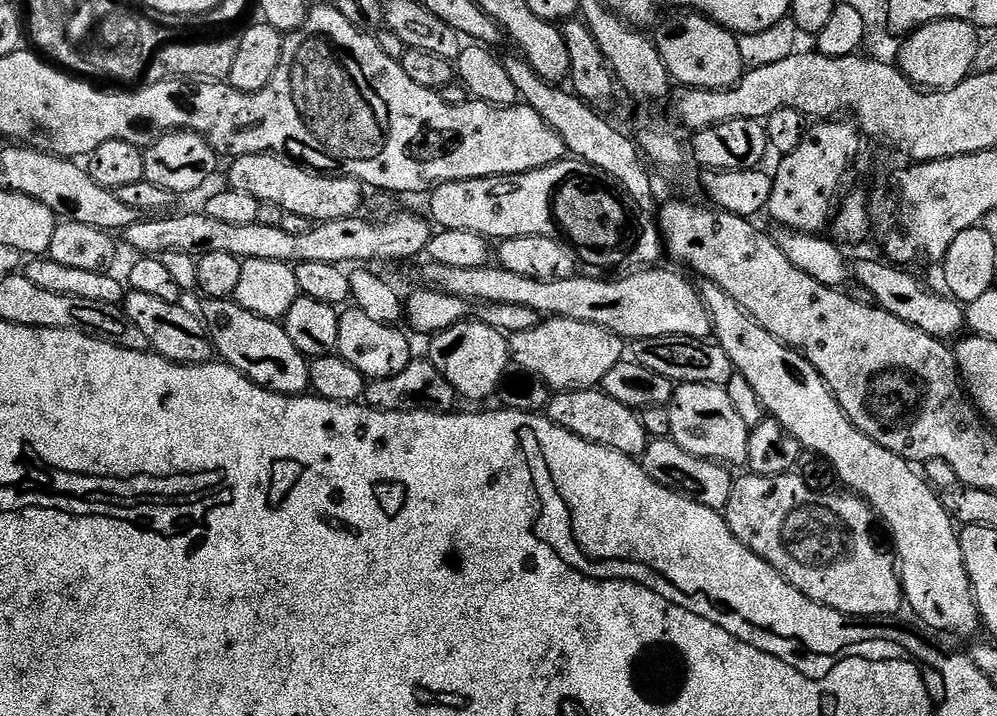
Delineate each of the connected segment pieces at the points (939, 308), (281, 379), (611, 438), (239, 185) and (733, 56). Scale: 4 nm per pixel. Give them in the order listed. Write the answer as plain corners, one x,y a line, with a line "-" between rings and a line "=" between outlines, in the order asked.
883,259
880,260
860,260
857,264
855,261
854,264
854,280
873,296
871,299
875,307
894,314
894,318
930,334
941,342
955,341
965,331
966,312
960,301
953,300
947,294
939,296
938,293
931,292
918,277
908,273
911,271
891,262
885,262
=
235,299
203,301
202,319
212,340
215,355
223,363
237,368
246,378
250,378
258,386
283,396
298,396
309,391
308,365
309,357
304,356
294,342
290,342
290,334
286,334
283,323
266,318
258,318
258,314
250,314
=
587,388
577,392
556,392
548,404
546,415
558,426
570,430
570,434
613,448
627,456
640,458
648,449
650,437
642,426
640,412
635,408
622,406
622,402
614,402
614,398
610,398
602,390
=
259,152
237,156
229,164
232,165
228,168
227,187
243,190
258,198
262,204
274,202
274,206
282,206
284,213
302,214
313,222
350,220
364,204
366,188
361,181
349,176
317,174
297,161
289,160
287,156
=
672,10
655,28
654,43
660,51
662,62
668,67
669,77
675,83
677,80
677,85
710,90
735,88
736,83
744,77
746,67
737,37
720,24
715,24
709,16
691,10

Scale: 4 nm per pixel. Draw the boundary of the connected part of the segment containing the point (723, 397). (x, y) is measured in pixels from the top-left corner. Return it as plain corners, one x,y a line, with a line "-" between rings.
681,384
672,393
672,403
667,405
670,414
671,439
682,450
690,450
698,458
715,460
718,464
747,465
748,434
750,429
730,402
727,387
719,384

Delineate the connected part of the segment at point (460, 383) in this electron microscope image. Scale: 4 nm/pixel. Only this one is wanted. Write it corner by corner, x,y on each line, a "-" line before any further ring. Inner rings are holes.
469,318
450,326
445,332
435,333
431,340
427,359
444,375
446,382
454,386
457,397
484,400
487,396
497,395
498,389
505,383
504,371
508,364
510,368
510,340
505,333
486,326
483,319

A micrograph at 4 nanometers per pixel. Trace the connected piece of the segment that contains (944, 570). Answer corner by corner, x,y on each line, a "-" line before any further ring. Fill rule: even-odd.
711,282
703,286
705,288
701,287
699,293
704,299
704,305
708,307
715,343
719,344
722,350
726,350
733,369
744,376
746,382
750,382
750,386
754,386
754,394
758,394
765,413
771,419
777,420
800,443
801,449
823,458
828,464
832,463
831,471
848,487
845,489
851,490
860,499
865,500
882,521
883,527
884,524
888,527
888,532
896,543
894,555
898,561
900,587
904,589
907,607
937,634
953,632
956,636
972,636
976,631
981,631
980,611
966,570
960,534
936,489
909,461
878,446
878,442
862,434
848,421
848,415
832,397
832,391
828,389
818,370
814,370
814,366
810,366
810,362
806,362
804,356
793,348
786,347
780,340
775,340
766,330
762,330
762,326
758,326
747,312
740,309
738,302
734,302
734,298
726,294
726,290

